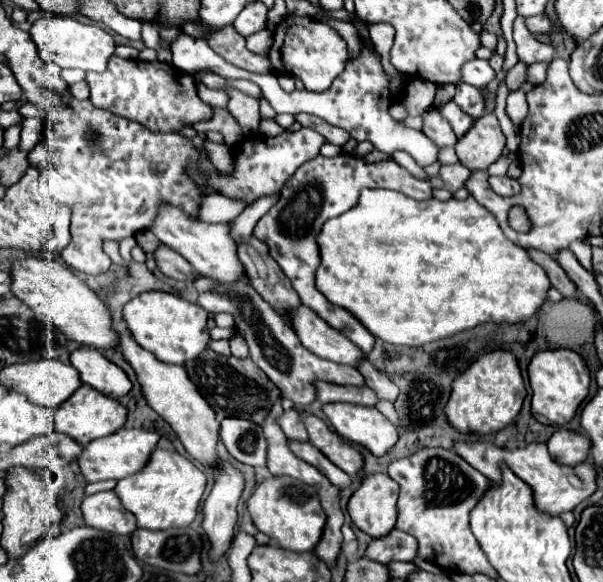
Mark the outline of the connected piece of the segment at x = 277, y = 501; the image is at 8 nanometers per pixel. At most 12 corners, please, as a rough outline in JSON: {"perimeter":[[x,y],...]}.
{"perimeter":[[266,478],[248,500],[280,548],[312,552],[326,512],[316,490]]}

